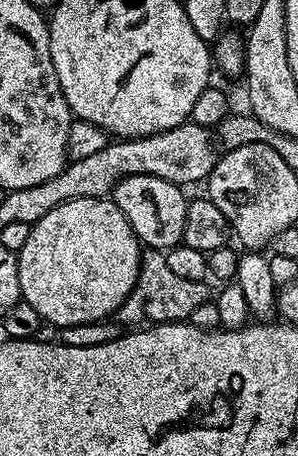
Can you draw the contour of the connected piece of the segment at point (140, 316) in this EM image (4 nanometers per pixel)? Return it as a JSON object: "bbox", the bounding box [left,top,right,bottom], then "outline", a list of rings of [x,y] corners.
{"bbox":[115,248,211,326],"outline":[[[145,248],[141,253],[139,278],[135,278],[135,286],[131,294],[118,306],[115,320],[124,326],[152,326],[155,324],[175,324],[188,321],[191,310],[203,306],[203,302],[211,299],[208,283],[205,280],[189,281],[178,278],[165,261],[165,252],[159,248]]]}

